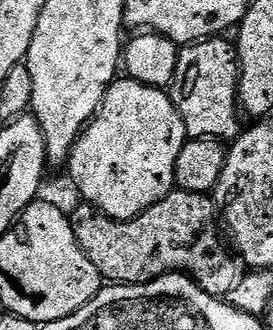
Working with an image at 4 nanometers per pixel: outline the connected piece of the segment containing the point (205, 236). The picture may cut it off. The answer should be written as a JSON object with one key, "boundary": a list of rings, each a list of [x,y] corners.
{"boundary":[[[174,189],[166,197],[162,197],[162,201],[150,205],[150,209],[146,209],[133,219],[111,219],[109,215],[102,213],[96,207],[79,206],[70,211],[74,237],[82,253],[86,253],[90,265],[94,265],[94,269],[98,269],[100,276],[113,284],[149,283],[151,279],[158,279],[161,275],[183,273],[195,281],[203,291],[217,297],[226,297],[239,284],[242,276],[241,264],[230,254],[222,238],[222,231],[218,226],[216,204],[208,195]]]}

